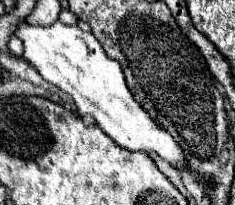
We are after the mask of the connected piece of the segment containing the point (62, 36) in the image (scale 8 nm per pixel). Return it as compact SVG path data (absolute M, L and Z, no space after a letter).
M20 22L16 36L24 42L24 58L38 70L38 74L70 94L78 112L82 116L90 114L118 146L134 152L158 154L168 164L190 172L180 144L134 100L120 64L104 54L92 32L82 32L78 26L66 26L62 22L52 26L28 26L26 22Z

